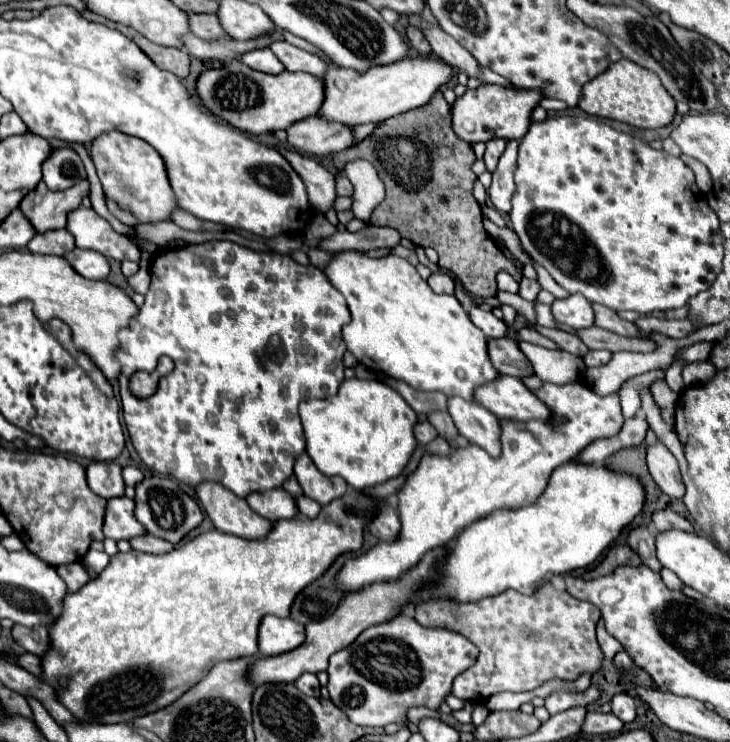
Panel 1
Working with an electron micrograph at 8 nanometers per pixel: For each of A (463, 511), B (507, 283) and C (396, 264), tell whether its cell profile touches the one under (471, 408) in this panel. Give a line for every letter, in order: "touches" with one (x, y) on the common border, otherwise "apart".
A: touches (499, 444)
B: apart
C: touches (461, 397)

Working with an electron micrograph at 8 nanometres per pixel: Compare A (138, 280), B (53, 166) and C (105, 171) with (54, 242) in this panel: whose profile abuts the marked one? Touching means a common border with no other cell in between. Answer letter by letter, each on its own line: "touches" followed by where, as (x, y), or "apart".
A: apart
B: apart
C: apart

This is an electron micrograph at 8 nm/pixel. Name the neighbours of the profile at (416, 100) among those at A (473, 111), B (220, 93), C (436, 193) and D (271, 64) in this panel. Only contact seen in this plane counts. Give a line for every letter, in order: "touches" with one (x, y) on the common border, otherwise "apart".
A: apart
B: touches (324, 95)
C: touches (410, 110)
D: apart

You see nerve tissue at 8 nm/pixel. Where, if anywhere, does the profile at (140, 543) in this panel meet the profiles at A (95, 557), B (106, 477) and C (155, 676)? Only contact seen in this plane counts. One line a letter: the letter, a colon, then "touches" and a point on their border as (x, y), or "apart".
A: apart
B: apart
C: touches (152, 553)

